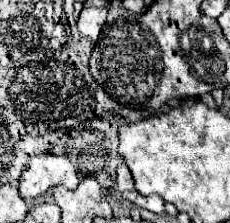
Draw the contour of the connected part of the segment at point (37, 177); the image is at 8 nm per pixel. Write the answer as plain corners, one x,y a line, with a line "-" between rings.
38,154
20,176
20,196
32,200
58,184
74,190
78,182
78,172
66,156

